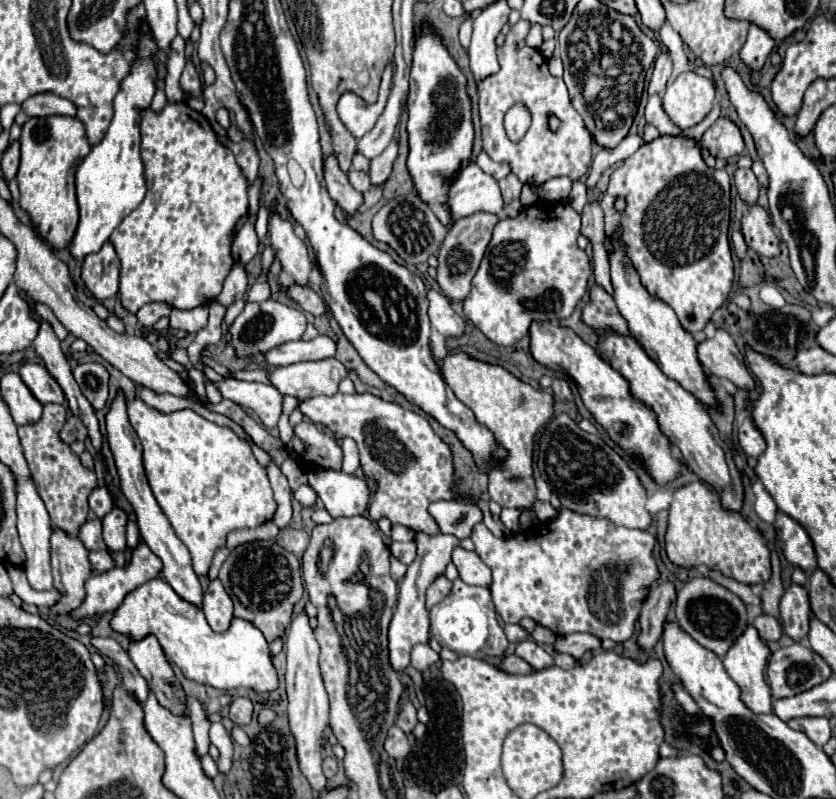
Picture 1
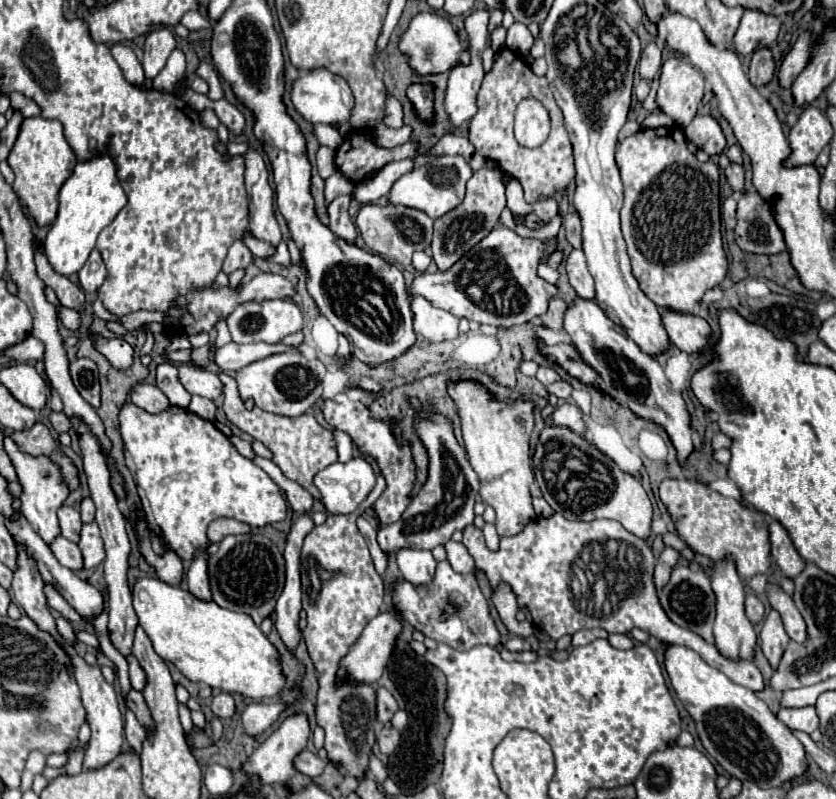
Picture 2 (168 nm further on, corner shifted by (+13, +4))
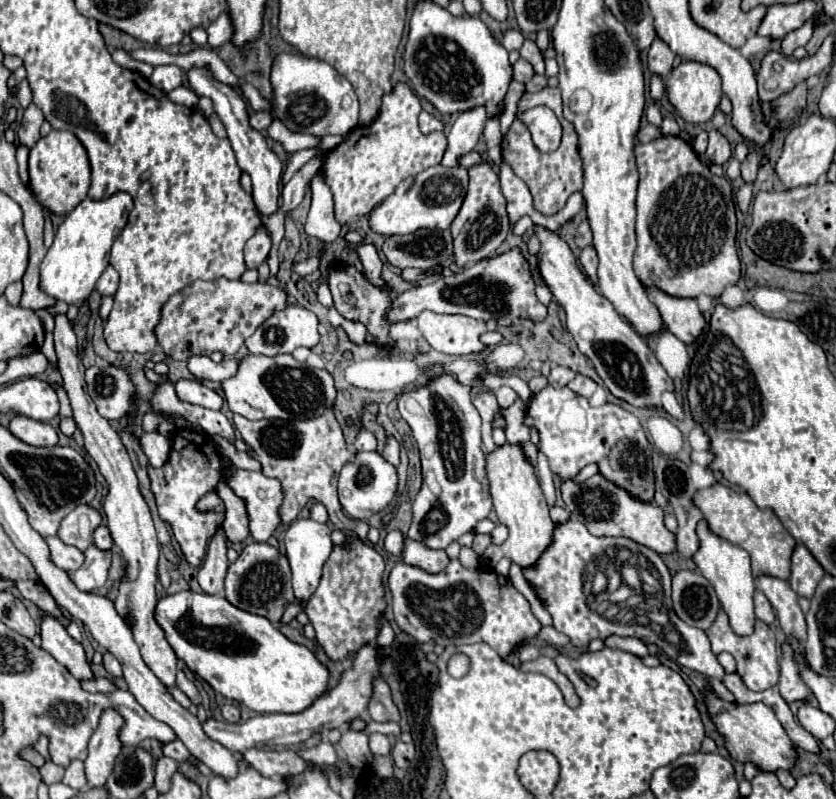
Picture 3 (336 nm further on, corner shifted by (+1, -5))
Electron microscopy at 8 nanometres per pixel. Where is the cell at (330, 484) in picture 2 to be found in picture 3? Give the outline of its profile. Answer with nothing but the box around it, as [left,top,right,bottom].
[339,452,397,520]

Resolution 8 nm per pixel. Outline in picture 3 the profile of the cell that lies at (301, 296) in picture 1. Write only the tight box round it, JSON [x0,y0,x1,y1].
[155,278,287,360]

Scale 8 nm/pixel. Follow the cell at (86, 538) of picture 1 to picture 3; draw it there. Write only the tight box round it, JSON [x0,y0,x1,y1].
[59,506,101,552]

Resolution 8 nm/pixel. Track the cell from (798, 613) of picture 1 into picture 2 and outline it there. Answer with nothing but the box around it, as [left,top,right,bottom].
[761,611,789,669]

